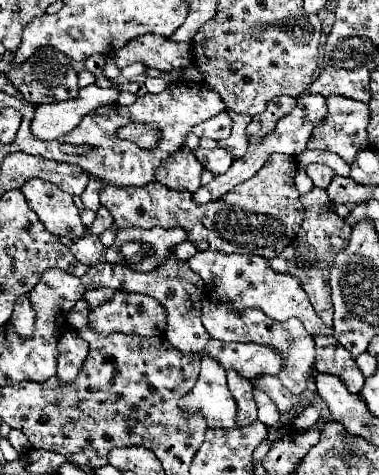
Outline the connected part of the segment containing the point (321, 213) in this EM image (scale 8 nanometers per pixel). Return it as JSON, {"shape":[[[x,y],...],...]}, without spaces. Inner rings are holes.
{"shape":[[[314,188],[312,192],[302,196],[302,206],[306,212],[306,218],[302,222],[302,228],[298,230],[296,238],[288,248],[284,248],[282,254],[270,260],[270,266],[278,274],[292,274],[300,280],[314,312],[318,318],[332,326],[332,304],[330,304],[330,268],[334,264],[334,258],[340,250],[344,250],[350,242],[352,228],[344,224],[344,220],[334,212],[334,204],[328,200],[328,194],[324,188]]]}

